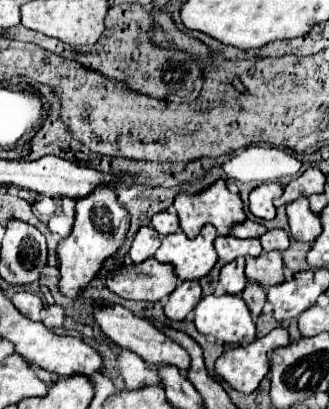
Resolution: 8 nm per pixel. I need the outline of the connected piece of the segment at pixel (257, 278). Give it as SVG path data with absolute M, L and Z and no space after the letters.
M271 250L271 252L263 252L261 256L253 258L247 256L247 268L245 274L249 280L261 284L263 288L269 288L271 284L279 284L283 282L283 260L279 250Z

